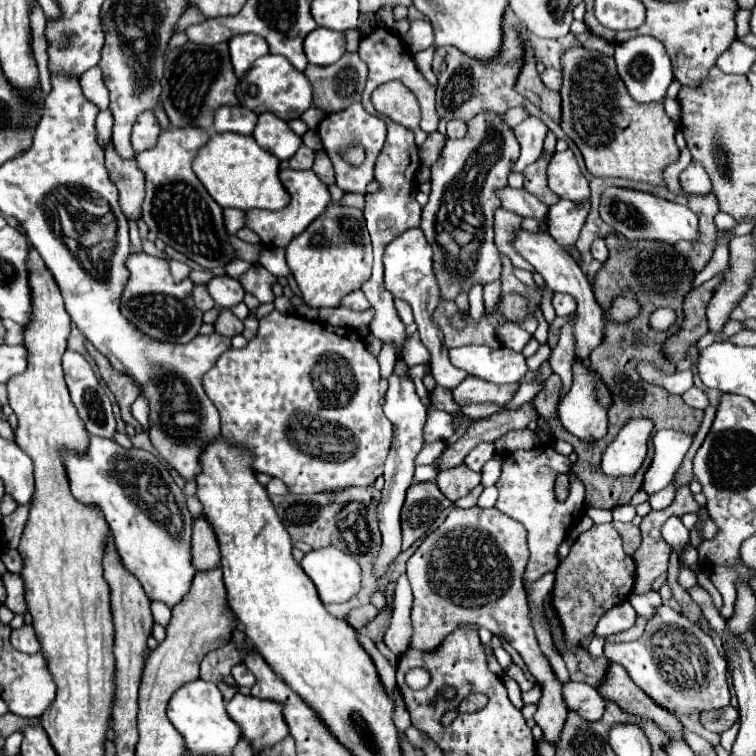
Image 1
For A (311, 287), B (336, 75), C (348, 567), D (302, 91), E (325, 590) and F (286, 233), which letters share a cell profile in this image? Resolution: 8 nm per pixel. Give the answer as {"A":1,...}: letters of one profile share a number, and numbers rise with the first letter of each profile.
{"A":1,"B":2,"C":3,"D":4,"E":3,"F":5}

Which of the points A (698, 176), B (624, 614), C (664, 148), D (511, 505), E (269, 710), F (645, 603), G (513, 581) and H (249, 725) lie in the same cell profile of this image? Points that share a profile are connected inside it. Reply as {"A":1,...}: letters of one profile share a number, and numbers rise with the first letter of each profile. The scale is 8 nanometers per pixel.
{"A":1,"B":2,"C":3,"D":4,"E":5,"F":6,"G":7,"H":5}

